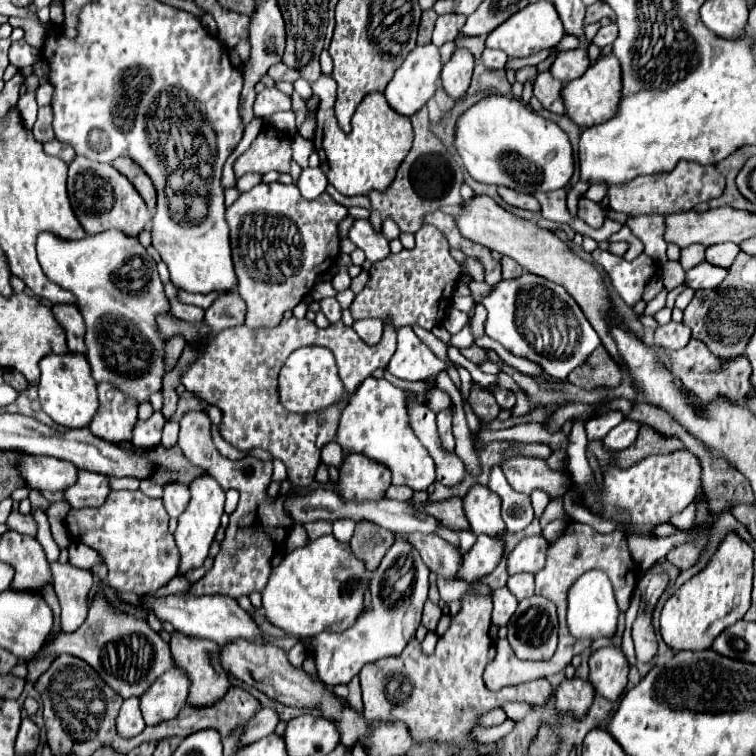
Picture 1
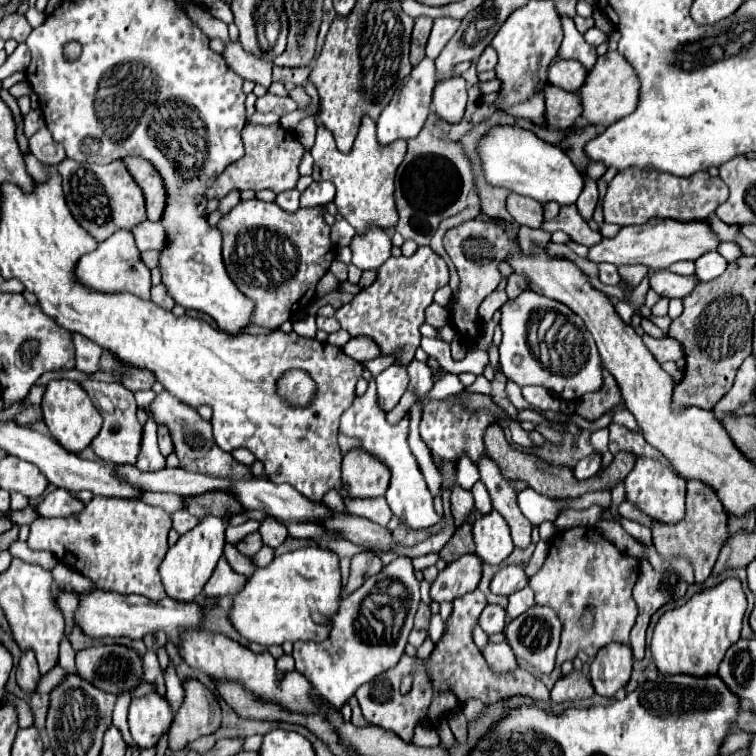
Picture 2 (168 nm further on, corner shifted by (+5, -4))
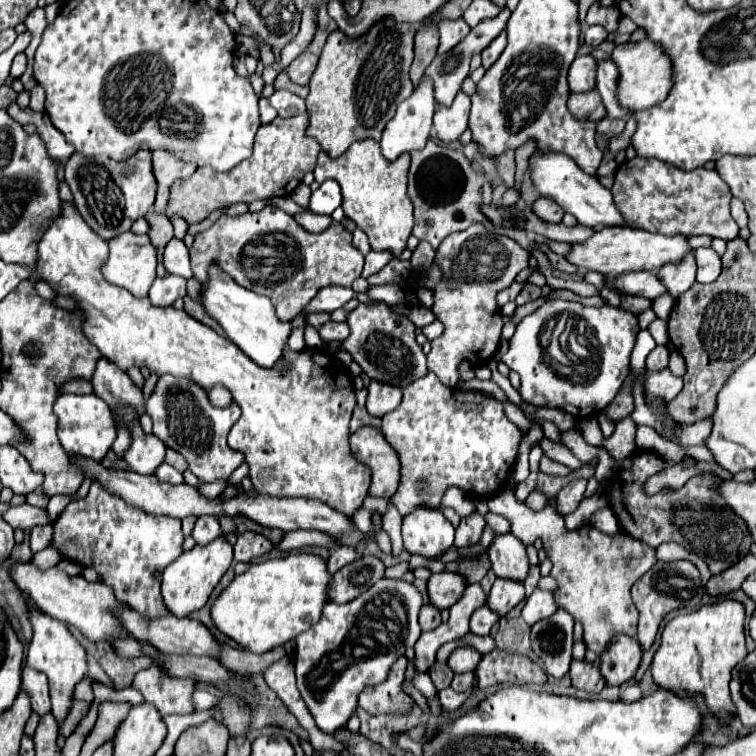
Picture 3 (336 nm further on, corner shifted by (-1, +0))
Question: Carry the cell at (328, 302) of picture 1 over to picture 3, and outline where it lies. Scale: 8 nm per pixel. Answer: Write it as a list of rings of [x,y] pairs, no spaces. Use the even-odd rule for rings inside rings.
[[[328,322],[318,330],[318,334],[324,342],[342,342],[342,340],[348,338],[350,328],[348,328],[346,322],[340,322],[340,324],[338,322]]]

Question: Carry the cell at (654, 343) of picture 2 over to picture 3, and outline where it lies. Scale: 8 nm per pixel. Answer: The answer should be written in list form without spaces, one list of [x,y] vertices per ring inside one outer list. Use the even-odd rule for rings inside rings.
[[[656,346],[646,358],[646,368],[648,372],[658,372],[666,366],[668,366],[668,350],[664,346]]]

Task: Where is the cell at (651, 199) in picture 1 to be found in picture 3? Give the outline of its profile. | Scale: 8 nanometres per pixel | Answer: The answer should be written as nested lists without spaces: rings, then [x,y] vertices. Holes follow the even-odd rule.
[[[636,156],[634,160],[626,160],[618,166],[612,194],[622,216],[632,228],[658,232],[664,236],[706,234],[722,240],[734,240],[738,236],[738,224],[732,220],[728,206],[732,194],[716,170],[678,170],[658,158]]]

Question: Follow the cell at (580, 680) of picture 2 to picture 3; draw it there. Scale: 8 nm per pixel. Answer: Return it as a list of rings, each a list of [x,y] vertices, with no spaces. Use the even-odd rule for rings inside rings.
[[[572,660],[570,678],[572,678],[572,686],[580,690],[600,692],[604,688],[604,678],[600,674],[600,668],[586,660]]]

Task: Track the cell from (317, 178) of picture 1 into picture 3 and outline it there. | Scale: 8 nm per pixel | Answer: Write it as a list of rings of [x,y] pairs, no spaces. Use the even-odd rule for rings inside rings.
[[[326,180],[320,184],[320,188],[316,192],[312,192],[310,198],[310,210],[316,214],[332,214],[338,206],[342,204],[342,194],[340,194],[340,186],[334,180]]]

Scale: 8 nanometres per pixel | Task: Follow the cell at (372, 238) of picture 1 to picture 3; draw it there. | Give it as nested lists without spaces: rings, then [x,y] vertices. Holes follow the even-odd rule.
[[[370,252],[366,254],[366,262],[364,262],[364,270],[362,270],[362,278],[368,278],[372,274],[376,274],[378,270],[382,270],[388,262],[392,260],[392,256],[388,252]]]

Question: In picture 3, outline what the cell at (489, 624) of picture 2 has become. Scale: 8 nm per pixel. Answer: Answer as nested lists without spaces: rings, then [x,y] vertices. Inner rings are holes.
[[[482,606],[482,608],[478,608],[472,614],[472,618],[470,618],[470,630],[476,636],[488,636],[490,634],[490,628],[492,628],[492,624],[496,620],[498,620],[498,616],[488,606]]]

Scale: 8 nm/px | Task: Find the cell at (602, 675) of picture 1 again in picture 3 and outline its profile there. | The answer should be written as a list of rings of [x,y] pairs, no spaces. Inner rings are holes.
[[[618,634],[610,640],[610,646],[602,652],[602,676],[608,686],[620,686],[634,678],[642,658],[642,648],[636,638]]]

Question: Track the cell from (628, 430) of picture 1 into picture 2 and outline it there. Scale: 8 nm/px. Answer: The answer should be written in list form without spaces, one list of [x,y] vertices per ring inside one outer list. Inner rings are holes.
[[[596,452],[596,454],[590,454],[590,456],[582,458],[582,460],[574,466],[574,476],[576,476],[578,480],[590,478],[590,476],[598,474],[600,466],[602,466],[602,454],[598,454],[598,452]]]

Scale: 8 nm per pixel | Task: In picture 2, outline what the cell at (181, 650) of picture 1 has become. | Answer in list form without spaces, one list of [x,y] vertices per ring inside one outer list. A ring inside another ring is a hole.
[[[188,678],[182,682],[184,686],[184,700],[178,712],[174,714],[174,722],[168,732],[168,742],[172,750],[184,748],[188,742],[216,732],[220,726],[220,702],[218,696],[198,680]]]

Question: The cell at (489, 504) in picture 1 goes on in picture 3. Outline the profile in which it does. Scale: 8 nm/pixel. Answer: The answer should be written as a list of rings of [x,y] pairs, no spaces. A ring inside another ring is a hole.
[[[514,534],[494,536],[494,542],[490,544],[490,562],[492,570],[498,578],[524,582],[528,576],[528,558],[524,544]]]

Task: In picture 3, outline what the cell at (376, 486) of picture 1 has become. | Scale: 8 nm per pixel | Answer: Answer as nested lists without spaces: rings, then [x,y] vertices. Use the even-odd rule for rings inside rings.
[[[362,426],[350,436],[350,448],[358,462],[372,470],[370,496],[390,498],[400,480],[400,460],[380,428]]]

